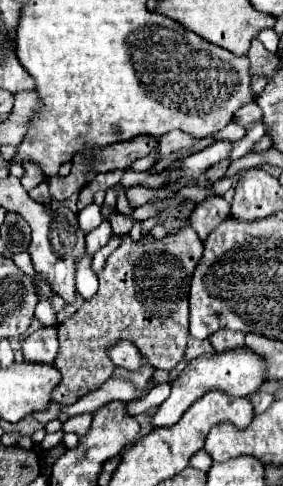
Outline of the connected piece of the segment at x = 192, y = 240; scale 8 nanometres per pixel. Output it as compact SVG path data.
M188 224L176 234L168 234L156 240L150 232L144 232L138 242L130 238L130 234L122 234L120 246L106 258L104 268L98 274L100 288L92 298L85 300L82 308L70 319L66 319L57 327L60 350L54 360L54 366L62 374L62 382L52 390L52 402L58 404L74 404L78 398L88 394L90 390L100 388L112 374L114 364L106 358L106 342L116 342L116 338L126 338L148 356L150 364L160 370L172 370L184 356L184 348L188 342L188 290L194 266L202 258L202 242L194 228Z

